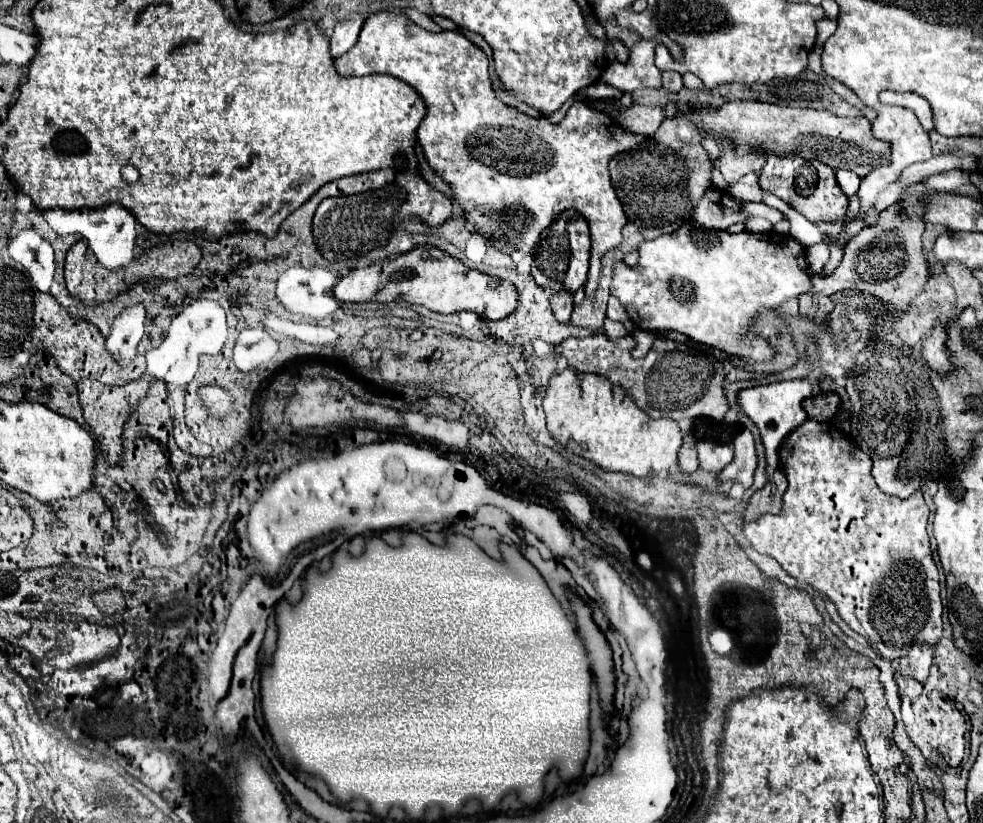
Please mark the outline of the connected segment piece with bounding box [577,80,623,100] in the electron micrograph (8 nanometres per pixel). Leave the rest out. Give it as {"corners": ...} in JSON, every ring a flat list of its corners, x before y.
{"corners":[[599,80,599,82,595,82,595,84,591,84,591,86,583,88,583,90,579,90,579,92,577,92,577,96,587,96,587,98,611,98,611,100,619,100,619,98,623,96,623,92]]}

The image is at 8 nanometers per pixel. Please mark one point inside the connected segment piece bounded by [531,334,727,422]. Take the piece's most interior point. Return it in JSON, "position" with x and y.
{"position":[677,380]}

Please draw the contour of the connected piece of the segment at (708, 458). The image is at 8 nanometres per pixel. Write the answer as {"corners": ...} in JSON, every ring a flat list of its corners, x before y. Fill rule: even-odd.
{"corners":[[699,442,697,444,699,468,711,474,719,474,733,460,733,444,713,444]]}

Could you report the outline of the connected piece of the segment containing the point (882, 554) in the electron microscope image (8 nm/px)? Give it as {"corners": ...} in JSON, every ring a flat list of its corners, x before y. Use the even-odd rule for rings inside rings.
{"corners":[[807,420,803,422,797,430,793,430,793,434,789,434,789,438,785,440,785,446,779,454,779,464,781,470,789,482,785,494,783,494,783,510,781,516,765,516,759,518,757,522,751,522,745,526,745,538,749,542,751,548,755,548,759,554,767,554,773,556,781,568,793,576,797,582,811,586,815,592,819,592,821,596,829,598,835,606,839,616,849,624,849,628,853,628,857,634,861,634,875,650,877,654,887,660,893,662,905,654,909,654,909,650,915,644,927,644,927,646,935,646,941,638,941,612,943,612,943,604,939,598,939,570,933,562,933,554,931,554,931,546,929,546,929,536,927,536,927,518,929,518,929,508,923,500,921,490,917,490,917,494,909,496,907,500,895,498,895,496,885,496,877,484,873,482,871,476,871,462,869,456,865,456,857,446,855,446,855,454,853,454,853,442,847,438,847,434,843,434,839,428,835,428,831,422,815,422,815,420]]}

